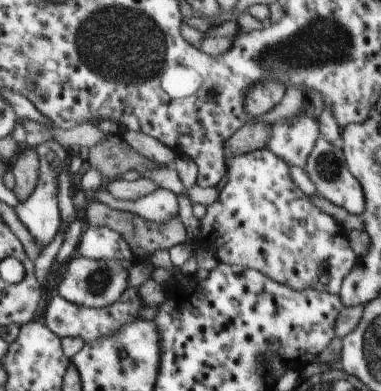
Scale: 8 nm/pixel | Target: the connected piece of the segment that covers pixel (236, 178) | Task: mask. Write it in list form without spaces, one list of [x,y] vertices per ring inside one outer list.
[[[269,149],[235,156],[231,160],[224,155],[224,164],[228,179],[218,191],[217,199],[204,206],[199,231],[193,237],[195,249],[211,248],[218,262],[259,270],[259,273],[275,277],[277,283],[295,291],[311,288],[338,295],[342,281],[357,261],[346,231],[309,202],[309,198],[291,181],[288,165]]]

